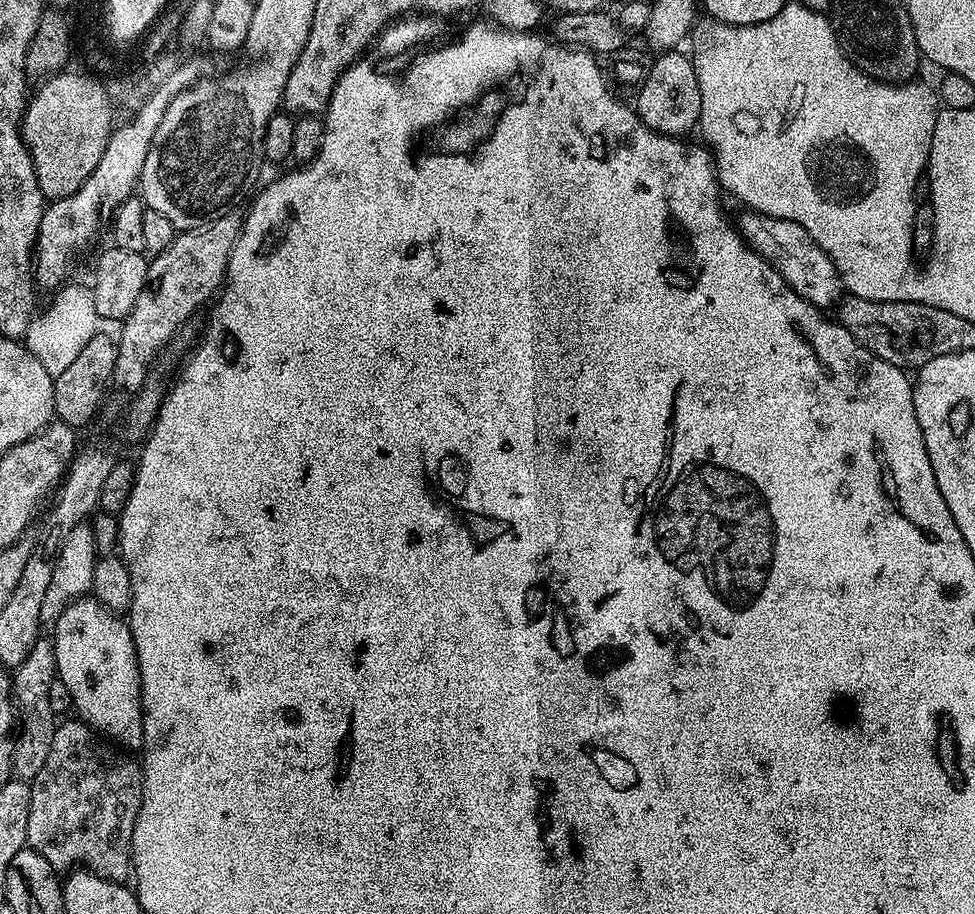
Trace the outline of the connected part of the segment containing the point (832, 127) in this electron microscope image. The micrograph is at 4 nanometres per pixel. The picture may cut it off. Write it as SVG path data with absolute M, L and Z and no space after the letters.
M797 2L785 3L782 10L778 10L778 14L774 14L774 18L770 18L766 22L758 22L757 24L724 24L720 20L714 19L707 14L701 15L696 23L692 26L690 33L690 55L696 66L696 77L698 78L698 86L702 94L702 110L700 111L700 123L698 132L704 135L703 143L707 145L714 157L714 167L716 170L717 181L725 193L728 192L732 196L737 196L744 203L745 209L753 212L761 212L767 216L774 218L786 218L790 222L798 222L798 226L802 226L802 230L806 230L806 234L810 234L810 238L814 238L814 242L818 242L818 246L822 246L822 250L826 250L826 254L830 254L830 258L834 262L834 266L840 274L840 280L843 281L845 289L851 295L858 298L866 298L874 302L918 302L919 304L934 304L934 286L936 285L936 270L931 266L925 266L924 269L916 268L916 264L912 261L912 252L914 253L914 241L912 239L912 228L916 225L916 210L918 203L914 198L915 182L918 181L918 176L926 171L928 167L928 155L930 154L930 142L934 138L934 122L938 118L941 110L941 103L937 93L932 92L924 84L916 84L917 82L905 82L902 84L886 84L882 80L873 80L871 76L861 72L855 64L849 60L844 49L840 46L840 41L836 35L836 30L831 19L828 20L824 12L816 12L813 9L808 9L804 5Z

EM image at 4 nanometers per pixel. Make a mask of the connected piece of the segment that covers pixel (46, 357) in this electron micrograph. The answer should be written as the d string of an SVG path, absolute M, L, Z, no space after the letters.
M65 283L53 295L57 296L49 302L48 308L42 309L41 312L39 309L33 315L28 332L22 338L23 343L30 350L30 354L34 354L34 358L38 358L38 362L42 362L42 366L46 366L46 374L50 374L54 378L65 375L70 362L74 362L74 358L78 358L82 346L86 346L86 342L90 342L90 338L94 338L102 331L100 315L98 310L94 310L91 287L87 283L85 285L72 283Z

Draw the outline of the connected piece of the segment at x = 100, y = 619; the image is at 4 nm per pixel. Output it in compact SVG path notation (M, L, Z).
M81 598L67 604L62 614L56 617L54 627L56 629L50 635L50 643L56 655L56 676L66 682L66 690L70 690L75 715L109 741L117 745L125 744L120 745L125 749L143 749L144 714L140 706L140 667L136 661L132 629L117 613L103 608L94 598Z

